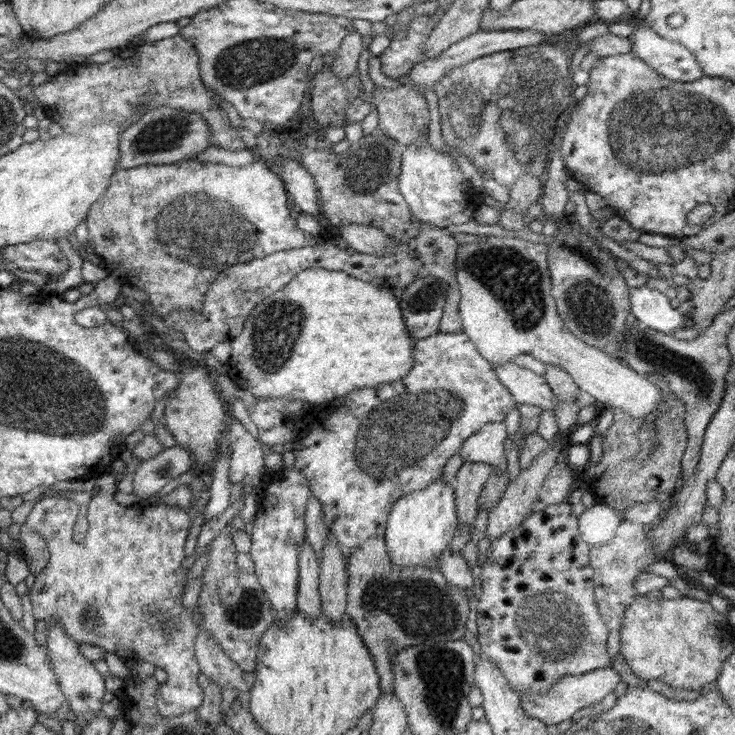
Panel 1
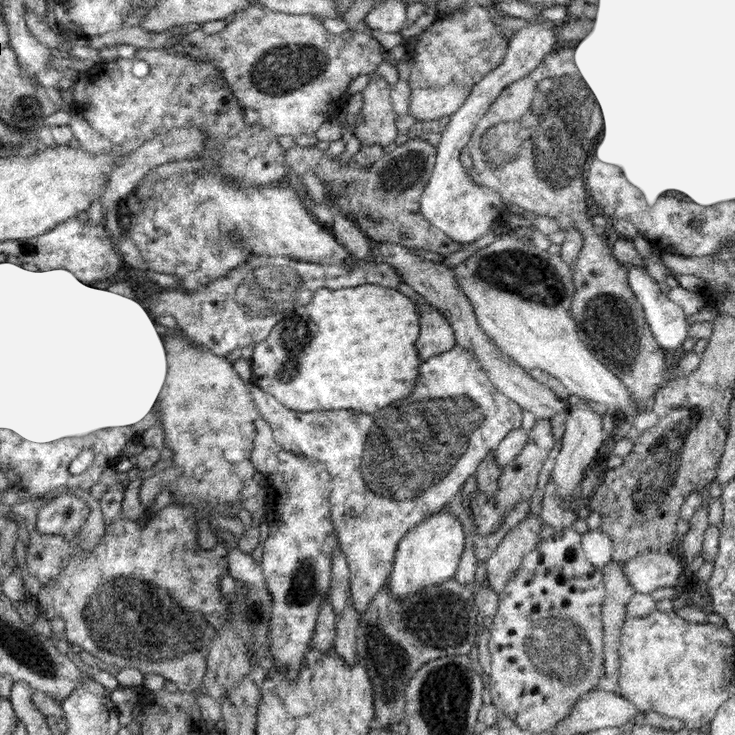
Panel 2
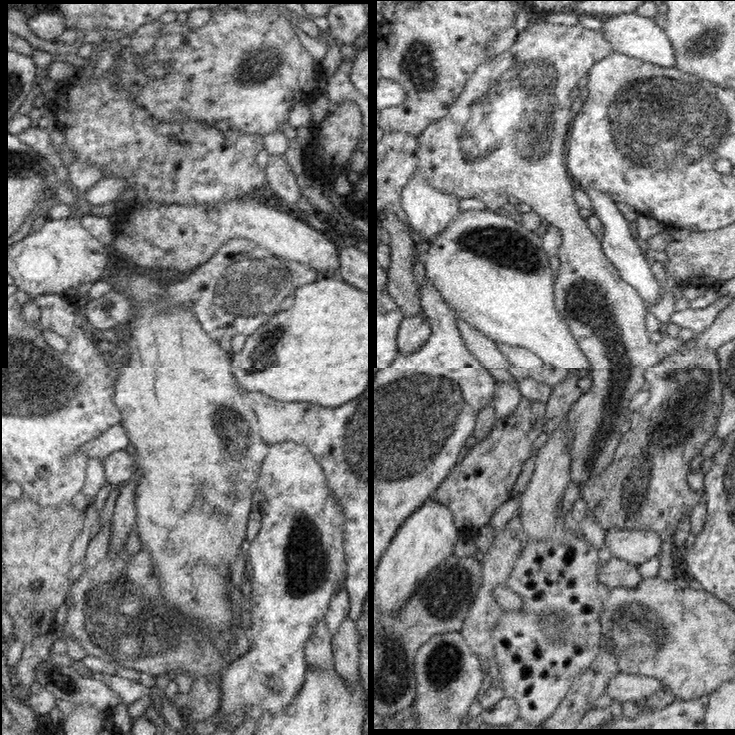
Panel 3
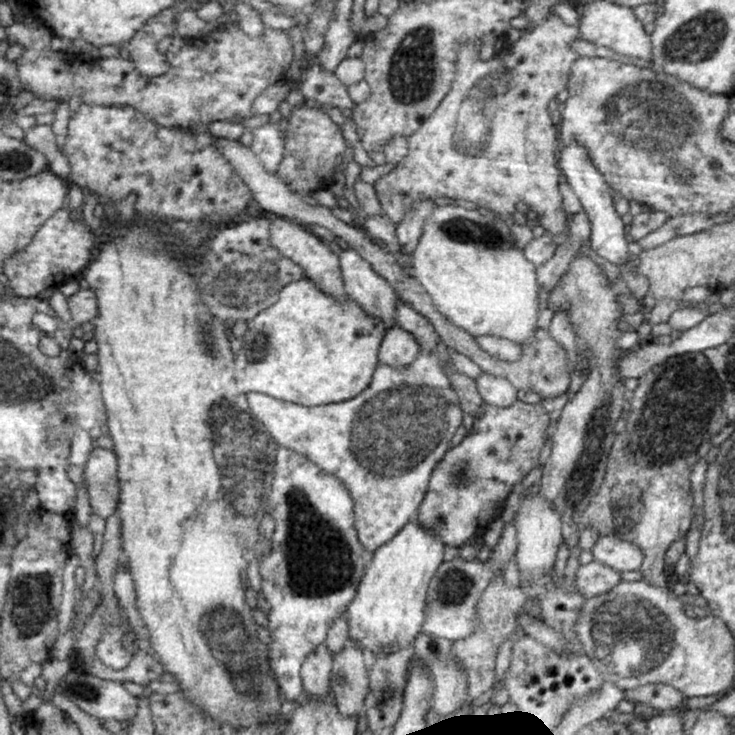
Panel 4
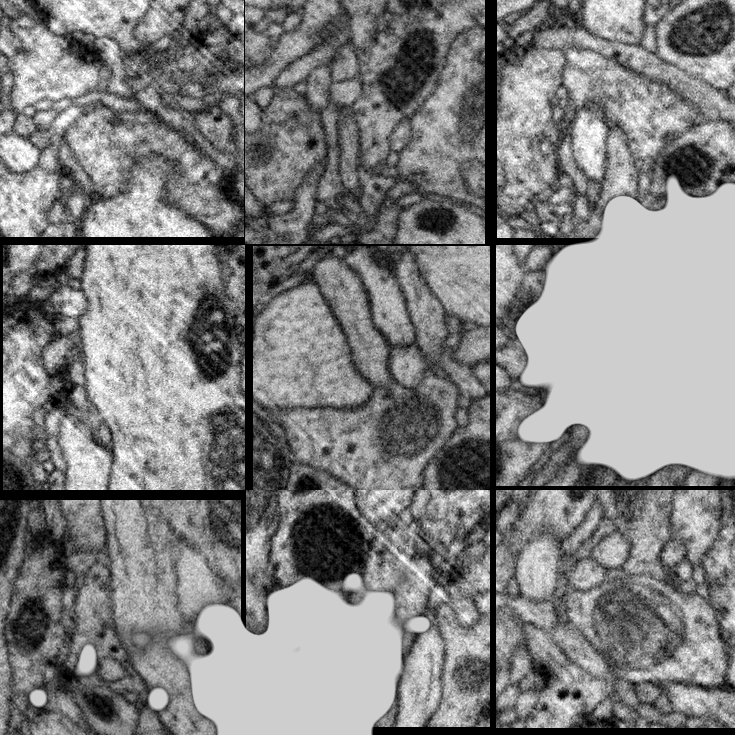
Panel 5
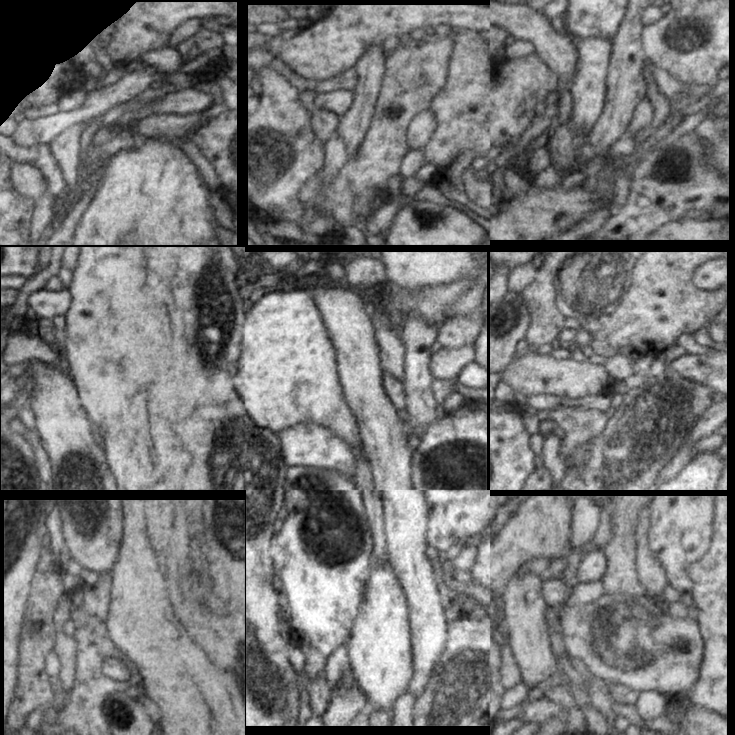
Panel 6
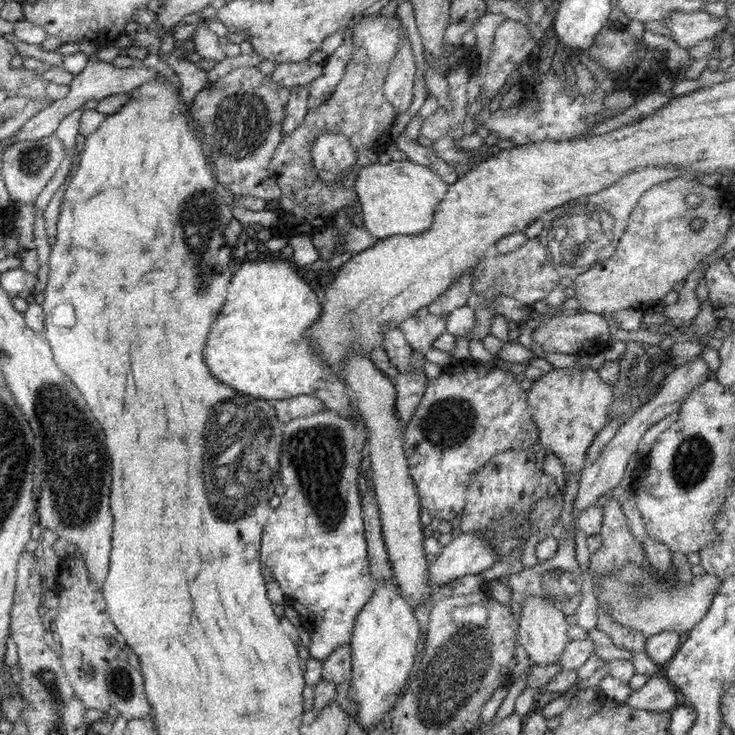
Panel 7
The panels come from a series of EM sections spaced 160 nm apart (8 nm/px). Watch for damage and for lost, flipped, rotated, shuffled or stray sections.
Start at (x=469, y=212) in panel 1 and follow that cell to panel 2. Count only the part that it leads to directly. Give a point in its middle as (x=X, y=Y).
(x=464, y=212)

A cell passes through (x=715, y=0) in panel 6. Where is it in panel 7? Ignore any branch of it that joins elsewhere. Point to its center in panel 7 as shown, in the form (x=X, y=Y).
(x=654, y=1)

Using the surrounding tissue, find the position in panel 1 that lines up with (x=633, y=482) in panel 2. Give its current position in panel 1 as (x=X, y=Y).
(x=617, y=459)

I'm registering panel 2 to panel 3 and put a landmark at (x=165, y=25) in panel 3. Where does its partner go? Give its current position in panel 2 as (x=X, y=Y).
(x=195, y=23)

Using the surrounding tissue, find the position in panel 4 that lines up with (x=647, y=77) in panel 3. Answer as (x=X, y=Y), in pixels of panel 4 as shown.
(x=638, y=77)

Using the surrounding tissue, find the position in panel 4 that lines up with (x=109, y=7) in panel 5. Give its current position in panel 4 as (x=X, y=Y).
(x=110, y=15)

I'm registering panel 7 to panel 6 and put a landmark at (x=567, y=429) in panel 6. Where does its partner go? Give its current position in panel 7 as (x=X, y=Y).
(x=563, y=384)

